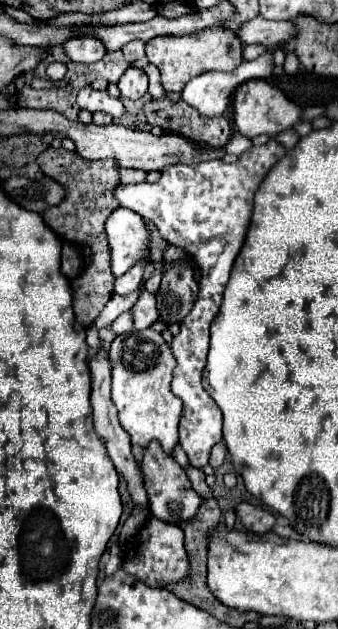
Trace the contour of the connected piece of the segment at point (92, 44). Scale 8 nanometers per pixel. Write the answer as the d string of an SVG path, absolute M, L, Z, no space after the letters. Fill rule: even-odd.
M71 38L63 44L65 48L65 54L69 56L71 62L77 62L77 64L93 64L93 62L99 62L103 56L105 56L105 46L101 40L97 38Z

